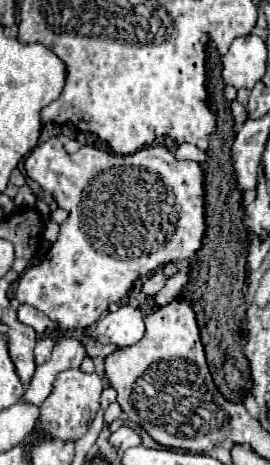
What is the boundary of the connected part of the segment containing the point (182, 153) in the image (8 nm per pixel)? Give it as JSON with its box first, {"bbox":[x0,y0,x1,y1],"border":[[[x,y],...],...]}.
{"bbox":[176,143,206,163],"border":[[[182,143],[176,151],[178,159],[188,159],[188,161],[196,161],[196,163],[204,163],[206,161],[206,155],[204,151],[200,151],[196,145],[190,145],[190,143]]]}

